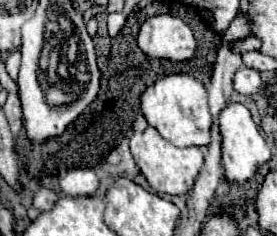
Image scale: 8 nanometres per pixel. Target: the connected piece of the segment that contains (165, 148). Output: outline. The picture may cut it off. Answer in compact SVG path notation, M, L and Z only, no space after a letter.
M147 127L143 133L135 133L131 137L131 155L135 157L135 163L139 165L151 189L159 195L185 195L193 187L195 177L203 165L203 153L199 147L175 147L167 139L163 139L153 127Z

